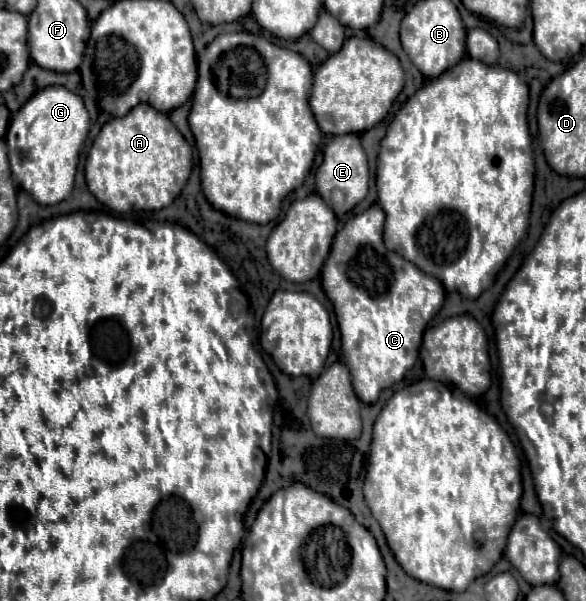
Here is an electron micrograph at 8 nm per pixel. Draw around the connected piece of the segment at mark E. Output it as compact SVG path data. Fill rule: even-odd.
M338 135L334 137L326 149L324 149L324 161L316 171L316 191L318 195L324 199L324 203L328 203L328 207L332 207L332 211L342 217L344 213L348 213L354 205L358 205L366 193L368 193L368 161L366 161L366 153L360 145L360 137L358 135Z

